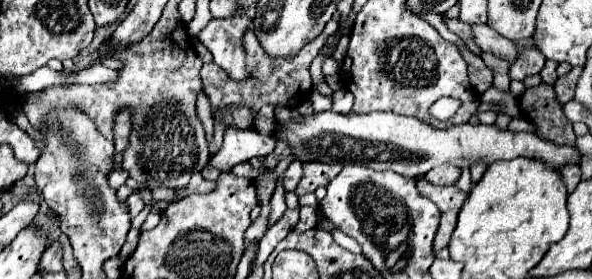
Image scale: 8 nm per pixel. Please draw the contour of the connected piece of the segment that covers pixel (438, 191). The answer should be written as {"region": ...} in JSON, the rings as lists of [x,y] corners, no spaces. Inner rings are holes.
{"region":[[[418,179],[416,187],[422,195],[426,195],[428,199],[432,199],[440,211],[442,211],[442,219],[440,219],[440,227],[438,227],[438,235],[434,239],[434,253],[438,253],[440,249],[444,249],[452,237],[452,231],[456,227],[456,215],[464,203],[464,199],[468,197],[468,193],[458,191],[456,187],[442,187],[442,185],[432,185],[426,179]]]}

